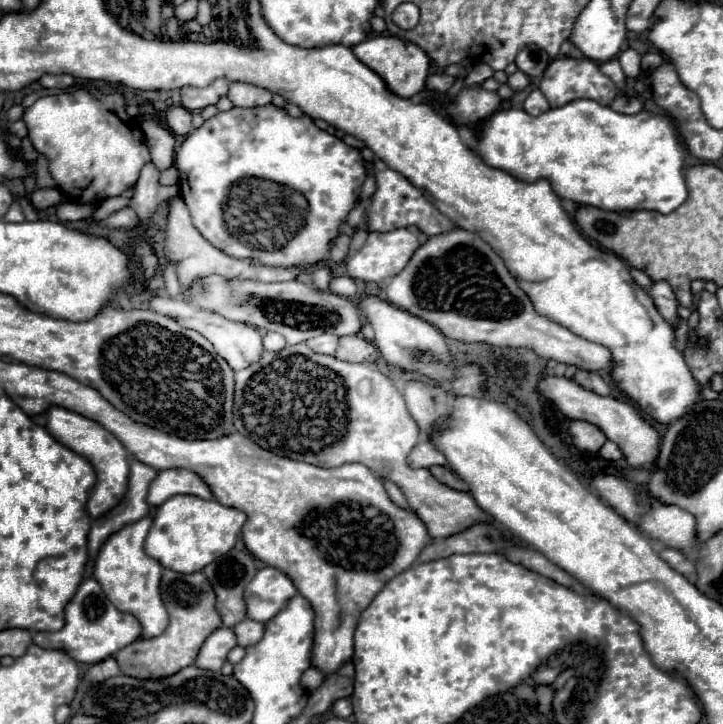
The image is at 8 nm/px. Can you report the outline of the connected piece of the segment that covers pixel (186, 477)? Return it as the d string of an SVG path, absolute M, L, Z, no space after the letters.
M171 468L171 470L159 470L155 480L149 484L147 492L147 504L149 506L161 506L165 500L177 494L193 494L199 498L213 498L207 484L191 470L185 468Z

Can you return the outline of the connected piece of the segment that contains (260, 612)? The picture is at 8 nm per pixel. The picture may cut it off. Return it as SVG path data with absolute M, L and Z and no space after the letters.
M261 568L245 588L245 614L251 620L267 622L297 590L293 582L277 568Z

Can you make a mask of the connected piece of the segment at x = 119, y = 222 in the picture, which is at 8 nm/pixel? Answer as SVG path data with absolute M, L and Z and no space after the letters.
M123 208L115 214L111 214L107 220L103 220L101 224L107 228L121 228L121 230L133 230L137 226L137 214L131 208Z

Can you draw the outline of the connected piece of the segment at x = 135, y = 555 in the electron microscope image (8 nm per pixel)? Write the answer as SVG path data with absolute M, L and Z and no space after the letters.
M145 516L137 520L135 524L129 524L123 530L115 532L99 550L95 558L95 570L93 570L93 578L101 584L105 596L113 602L113 606L119 612L125 612L137 618L137 622L141 624L143 640L163 634L163 630L169 624L169 616L159 594L159 580L161 580L163 566L155 558L147 556L143 548L149 528L151 528L151 518Z

